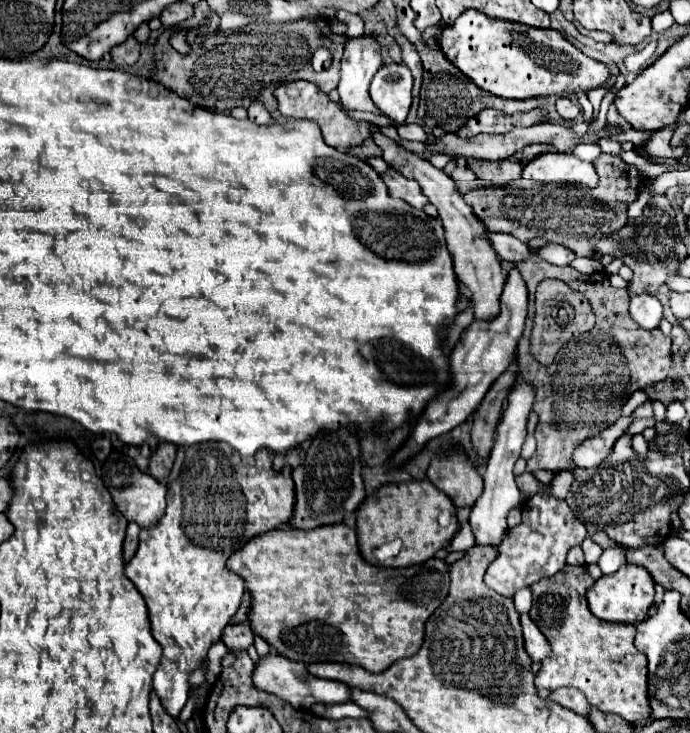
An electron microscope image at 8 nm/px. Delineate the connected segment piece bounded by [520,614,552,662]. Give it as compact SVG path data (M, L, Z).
M528 614L520 616L522 632L524 632L524 650L532 658L532 662L542 662L552 654L548 640L542 636L542 632L536 628L536 624L530 620Z

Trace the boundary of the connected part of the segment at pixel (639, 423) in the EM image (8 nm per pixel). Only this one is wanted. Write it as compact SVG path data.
M654 417L637 419L630 425L627 432L631 433L632 435L639 434L645 428L653 427L655 426L655 424L656 424L656 421Z

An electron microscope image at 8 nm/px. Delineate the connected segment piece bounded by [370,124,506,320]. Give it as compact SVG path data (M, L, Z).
M370 124L370 128L372 128L370 130L372 132L372 138L374 138L376 146L382 150L382 158L388 162L388 166L394 168L394 170L398 170L406 178L418 180L418 184L422 186L424 196L428 196L428 200L438 208L438 218L442 220L444 230L446 230L448 250L454 256L456 276L472 292L474 316L478 320L496 316L496 312L498 312L498 298L500 298L500 292L504 288L504 280L506 278L502 274L502 268L500 268L500 260L496 256L496 250L492 248L490 240L486 238L486 232L488 230L484 228L484 224L480 222L480 218L474 214L474 210L468 208L468 204L464 202L464 196L456 188L456 182L444 170L432 166L428 160L424 160L416 152L400 146L392 138L384 136L376 124Z

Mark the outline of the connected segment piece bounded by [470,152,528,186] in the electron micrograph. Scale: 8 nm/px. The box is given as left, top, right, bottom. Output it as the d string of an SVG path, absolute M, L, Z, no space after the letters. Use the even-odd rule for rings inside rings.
M516 152L512 158L490 162L490 160L472 160L470 166L476 172L478 178L490 180L496 186L508 184L514 178L520 178L520 172L528 160L520 160L520 152Z

